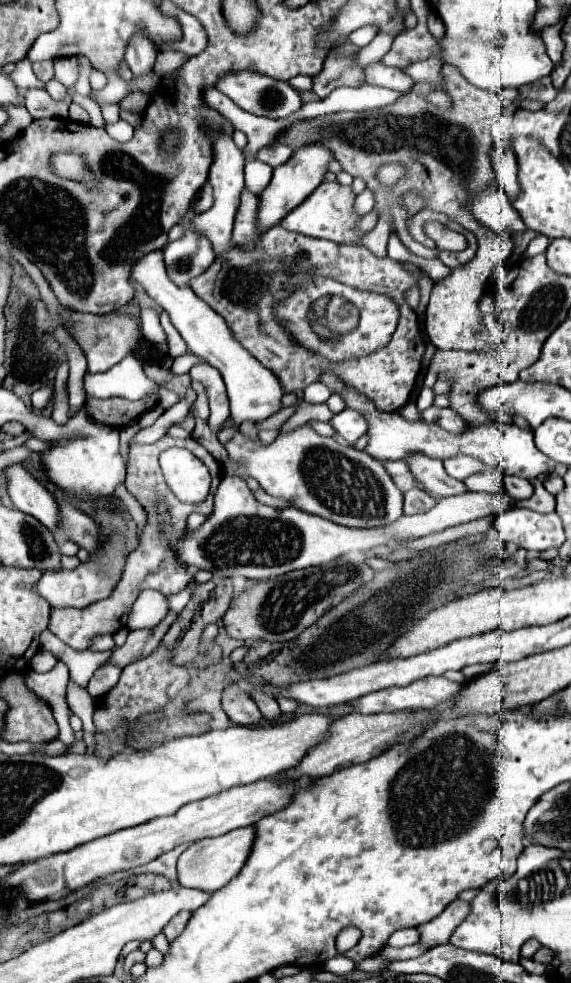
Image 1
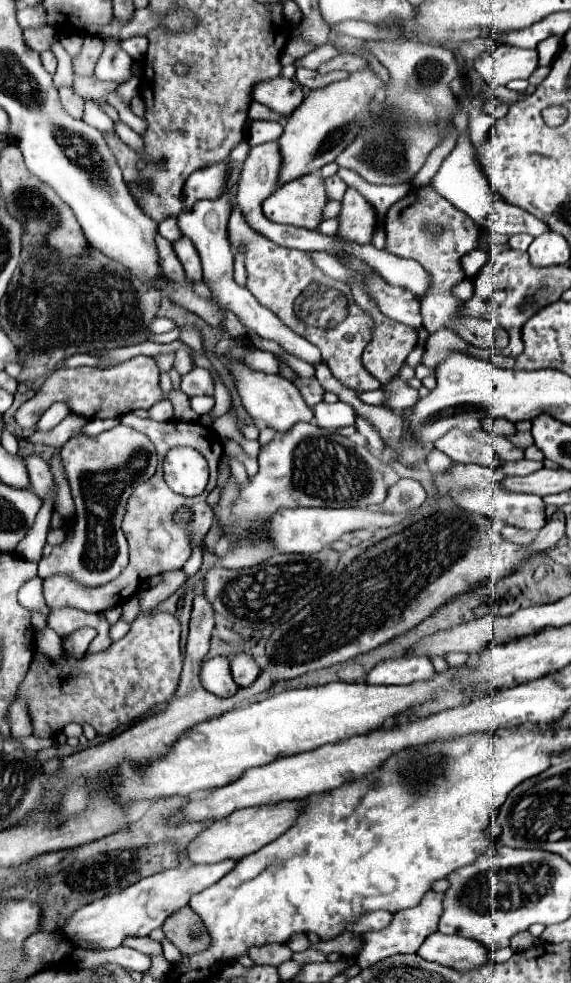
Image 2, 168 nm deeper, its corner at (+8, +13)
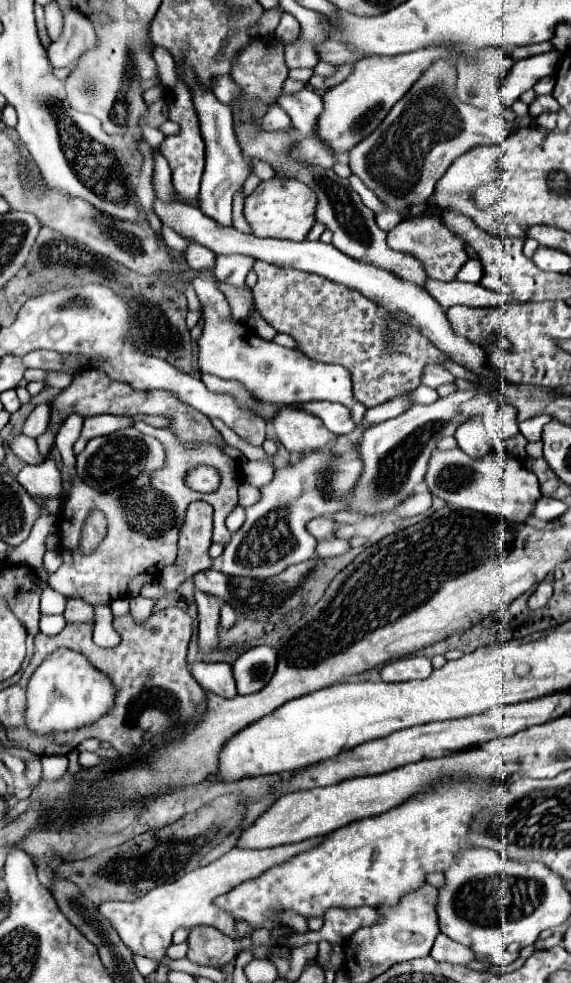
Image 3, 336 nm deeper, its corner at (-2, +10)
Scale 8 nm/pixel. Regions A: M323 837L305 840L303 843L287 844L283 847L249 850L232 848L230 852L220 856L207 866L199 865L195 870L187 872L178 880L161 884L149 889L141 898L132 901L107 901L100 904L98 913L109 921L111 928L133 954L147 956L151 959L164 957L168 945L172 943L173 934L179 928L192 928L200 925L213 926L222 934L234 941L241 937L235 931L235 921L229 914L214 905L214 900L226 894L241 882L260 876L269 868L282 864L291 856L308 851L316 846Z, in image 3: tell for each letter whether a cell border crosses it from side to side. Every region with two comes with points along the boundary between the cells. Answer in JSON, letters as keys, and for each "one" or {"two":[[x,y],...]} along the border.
{"A":"one"}

